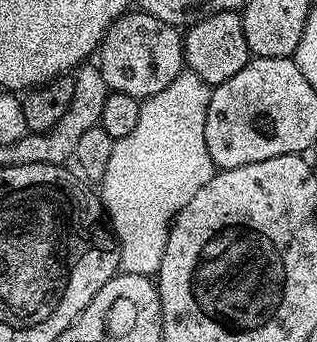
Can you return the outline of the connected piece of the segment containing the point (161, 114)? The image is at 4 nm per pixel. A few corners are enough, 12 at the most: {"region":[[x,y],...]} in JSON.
{"region":[[213,86],[143,98],[98,196],[120,269],[159,274],[176,215],[210,183]]}

